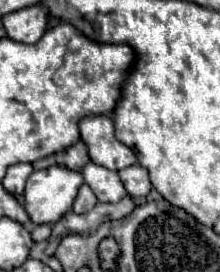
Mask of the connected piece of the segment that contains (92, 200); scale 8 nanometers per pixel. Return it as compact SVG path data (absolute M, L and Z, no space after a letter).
M84 183L84 185L80 187L80 191L78 191L78 197L76 197L74 205L72 205L72 211L74 211L74 213L86 213L86 211L90 211L96 203L98 203L96 195L94 195L92 189Z

